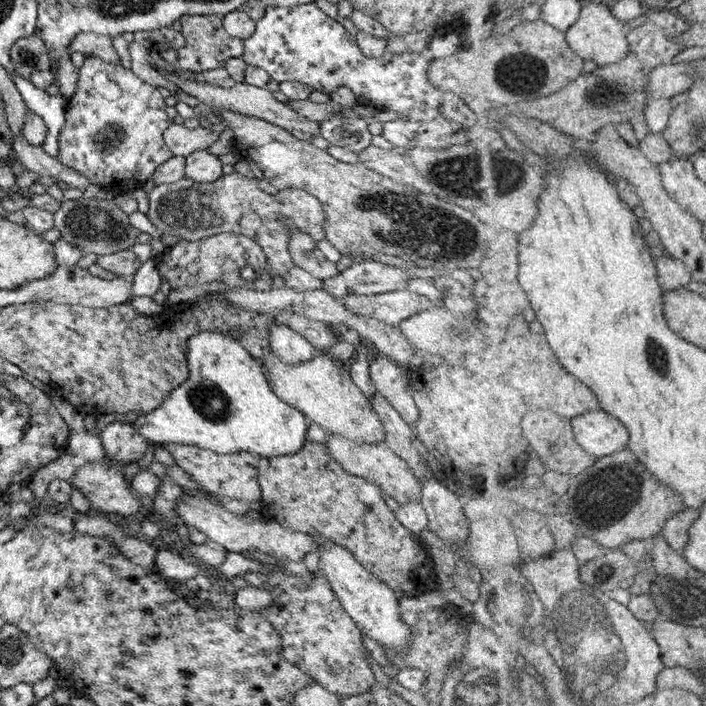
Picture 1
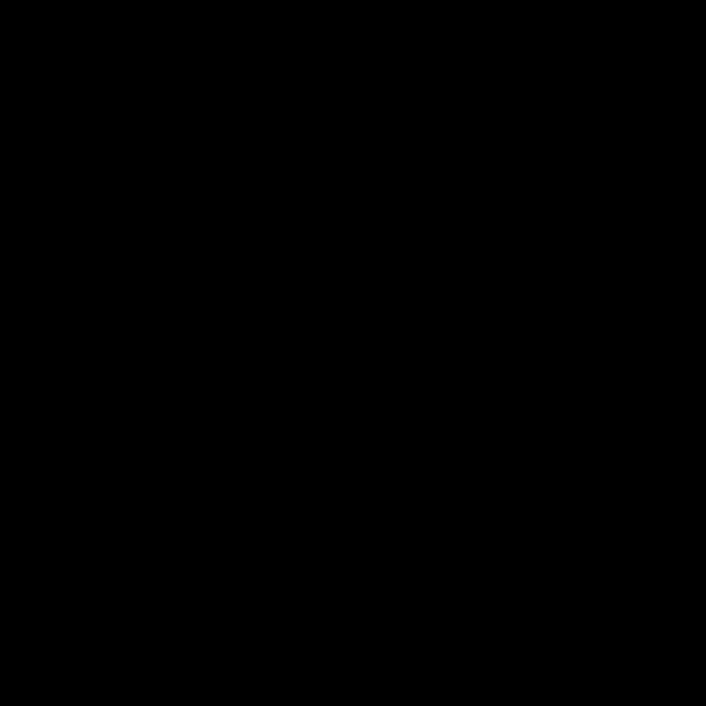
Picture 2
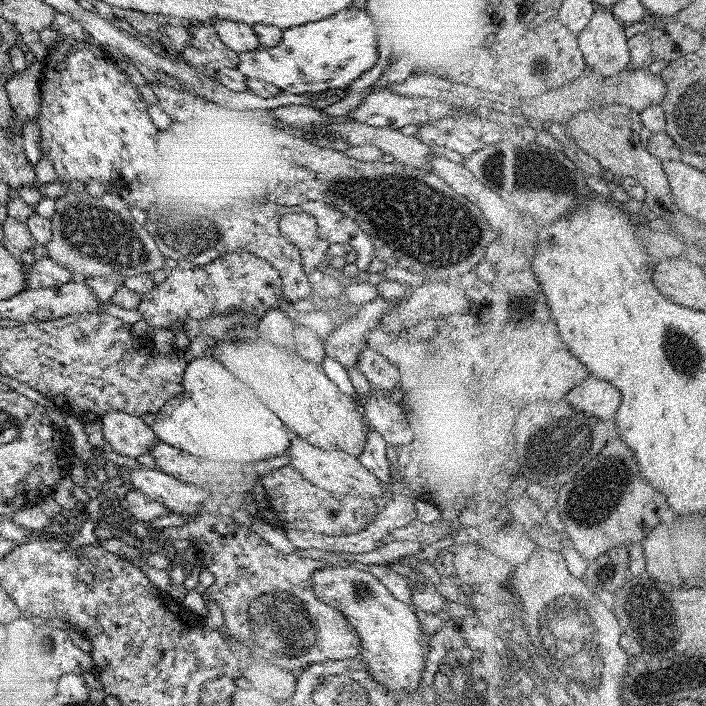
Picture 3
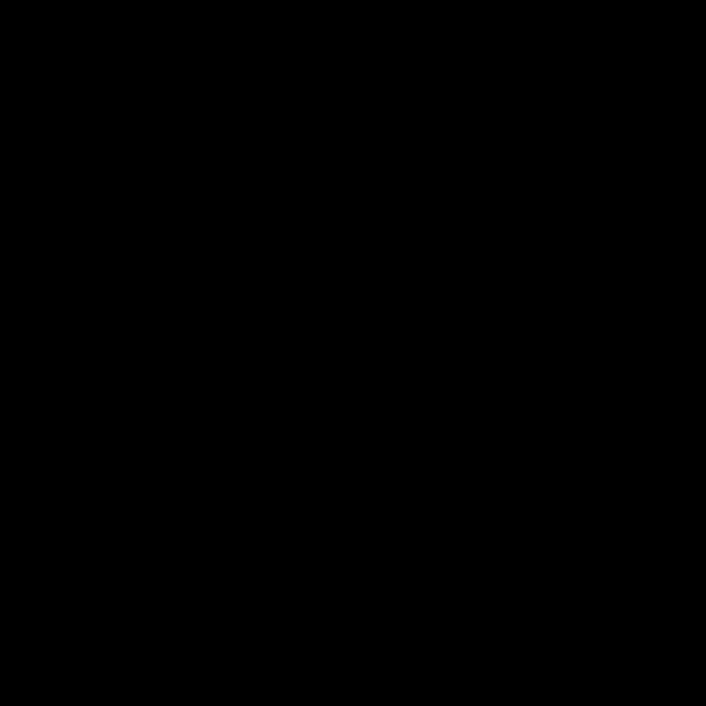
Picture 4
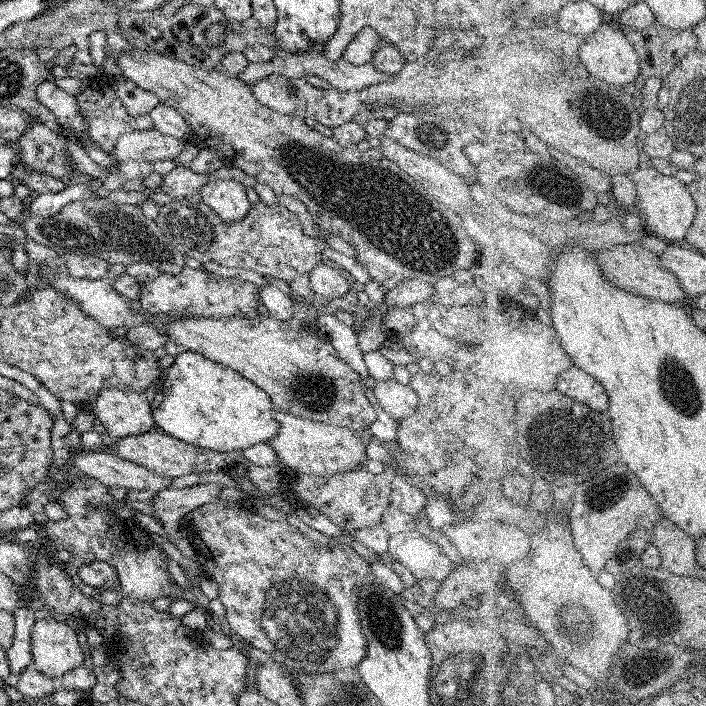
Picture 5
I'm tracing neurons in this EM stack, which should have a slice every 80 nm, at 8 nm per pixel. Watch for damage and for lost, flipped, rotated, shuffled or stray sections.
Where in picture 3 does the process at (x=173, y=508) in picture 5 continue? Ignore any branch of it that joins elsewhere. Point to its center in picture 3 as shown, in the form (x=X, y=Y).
(x=140, y=508)

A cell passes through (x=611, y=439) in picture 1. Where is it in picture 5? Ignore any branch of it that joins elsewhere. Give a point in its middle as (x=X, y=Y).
(x=576, y=385)

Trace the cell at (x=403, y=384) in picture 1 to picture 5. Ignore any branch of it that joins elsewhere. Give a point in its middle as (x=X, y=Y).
(x=395, y=398)

